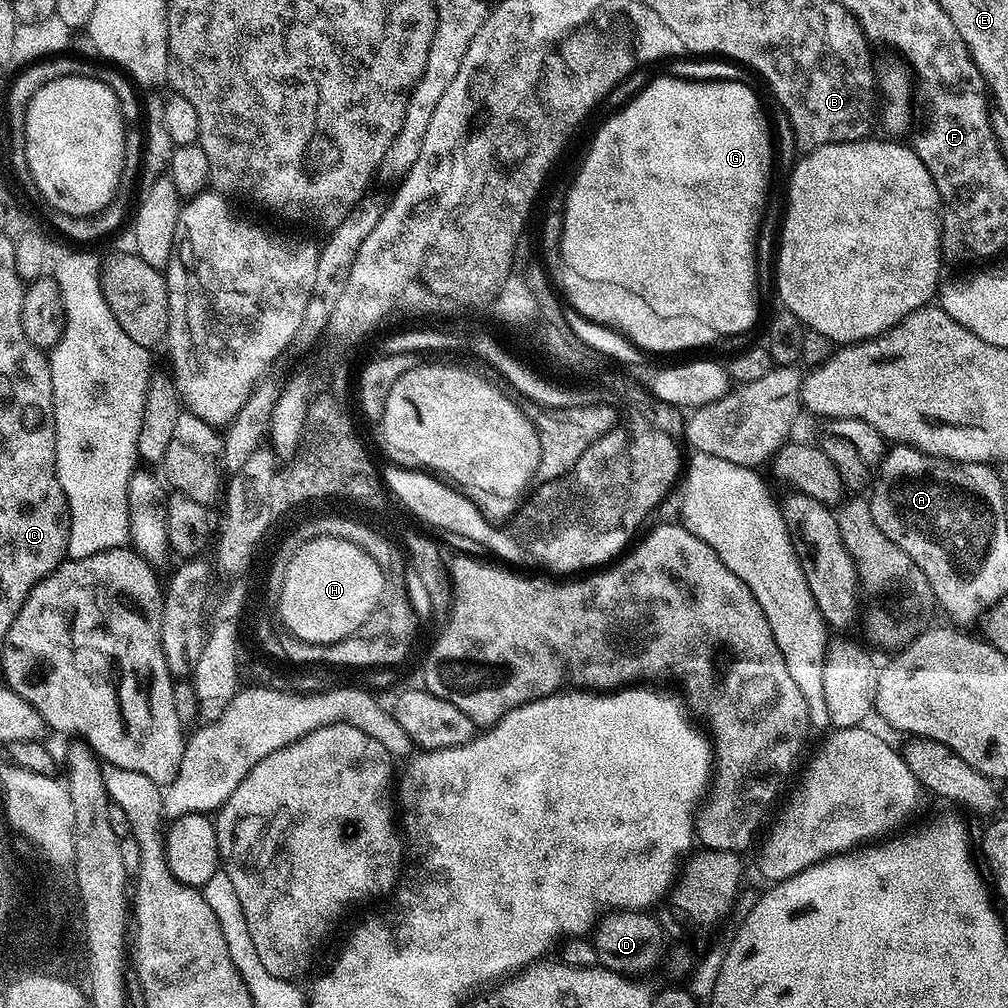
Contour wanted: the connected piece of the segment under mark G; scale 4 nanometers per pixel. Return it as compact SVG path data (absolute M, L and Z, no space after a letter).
M661 74L656 78L649 79L645 87L621 107L618 114L607 117L601 123L604 125L597 130L584 156L584 165L577 170L568 188L568 197L564 200L560 253L568 257L572 267L584 276L627 284L660 313L697 316L700 320L708 320L714 328L724 329L728 338L735 338L739 332L748 332L756 324L756 227L760 224L764 195L768 192L768 168L764 165L764 159L772 148L768 141L768 120L760 109L759 98L747 84L728 80L681 80L676 76Z

